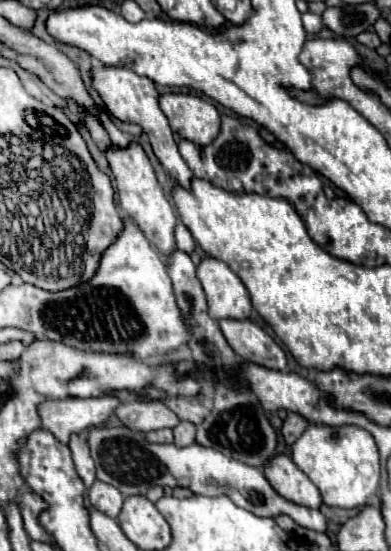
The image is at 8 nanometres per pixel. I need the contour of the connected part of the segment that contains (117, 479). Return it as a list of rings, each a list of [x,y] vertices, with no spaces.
[[[125,426],[95,428],[95,432],[89,432],[87,442],[93,460],[97,464],[97,478],[115,486],[123,496],[147,494],[147,490],[153,486],[171,486],[171,488],[183,486],[189,488],[193,494],[229,496],[233,504],[261,518],[289,516],[303,528],[315,532],[327,532],[327,518],[319,510],[285,500],[273,490],[273,486],[259,468],[239,464],[237,460],[231,460],[229,456],[223,456],[213,448],[203,448],[199,444],[191,444],[185,448],[177,448],[175,444],[151,444],[139,432],[133,432],[133,448],[131,448],[131,430]]]

